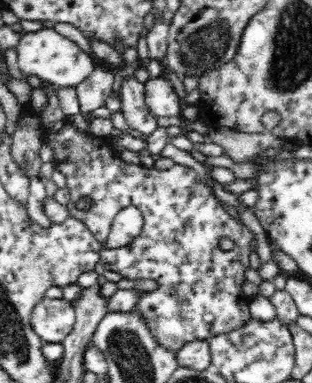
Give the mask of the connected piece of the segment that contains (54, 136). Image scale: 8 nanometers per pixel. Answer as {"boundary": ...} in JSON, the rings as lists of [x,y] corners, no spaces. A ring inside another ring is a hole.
{"boundary":[[[67,122],[58,131],[45,129],[41,141],[49,143],[54,152],[54,164],[65,177],[66,186],[71,193],[71,200],[67,204],[71,219],[78,218],[84,221],[98,241],[106,243],[114,218],[121,209],[134,206],[143,213],[143,232],[123,248],[104,247],[99,262],[106,270],[115,271],[125,279],[152,279],[157,282],[159,288],[152,292],[144,292],[135,309],[140,309],[141,313],[148,317],[153,333],[166,349],[176,352],[190,341],[209,340],[215,334],[226,333],[242,325],[251,317],[249,303],[252,298],[244,295],[242,285],[245,282],[245,271],[250,265],[250,253],[255,250],[257,242],[249,228],[228,214],[211,187],[195,170],[177,164],[168,171],[154,166],[146,168],[128,165],[118,157],[108,138],[94,136],[89,131],[80,131]],[[80,199],[92,199],[92,207],[88,211],[78,209],[76,203]],[[222,237],[234,241],[232,251],[222,251],[218,247]]]}

